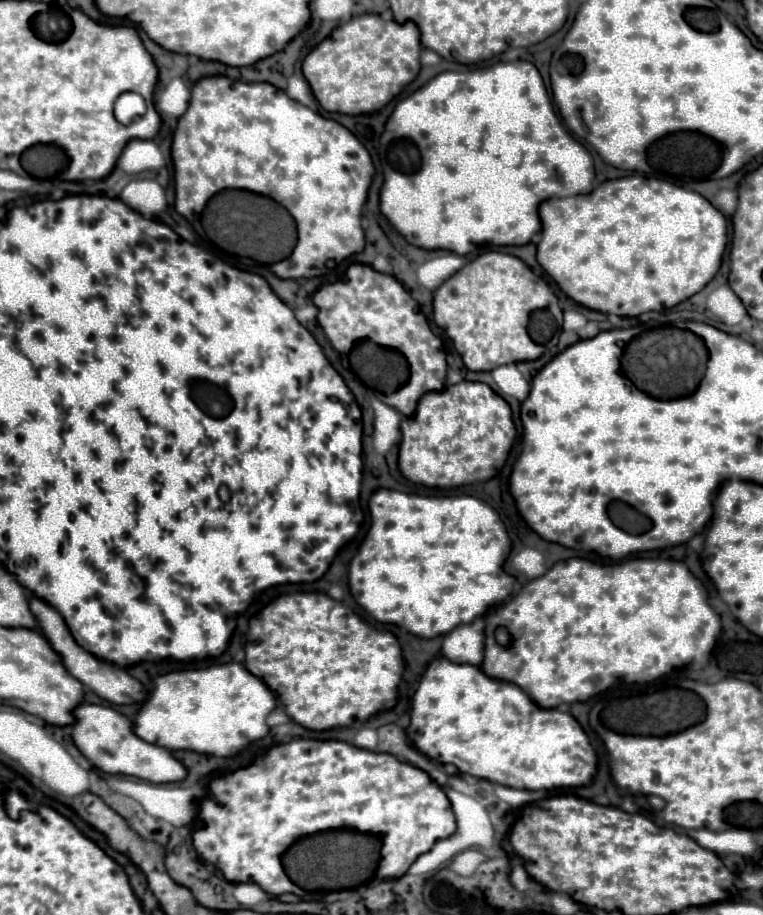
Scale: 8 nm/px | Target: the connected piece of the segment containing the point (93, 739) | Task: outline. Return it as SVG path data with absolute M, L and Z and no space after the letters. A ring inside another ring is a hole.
M80 704L74 710L74 716L76 716L76 724L72 726L74 728L72 740L78 746L78 750L102 772L136 776L140 780L148 780L154 784L180 782L186 778L188 774L186 766L178 762L172 756L172 752L168 752L166 748L140 740L132 728L132 722L120 712L96 704Z

